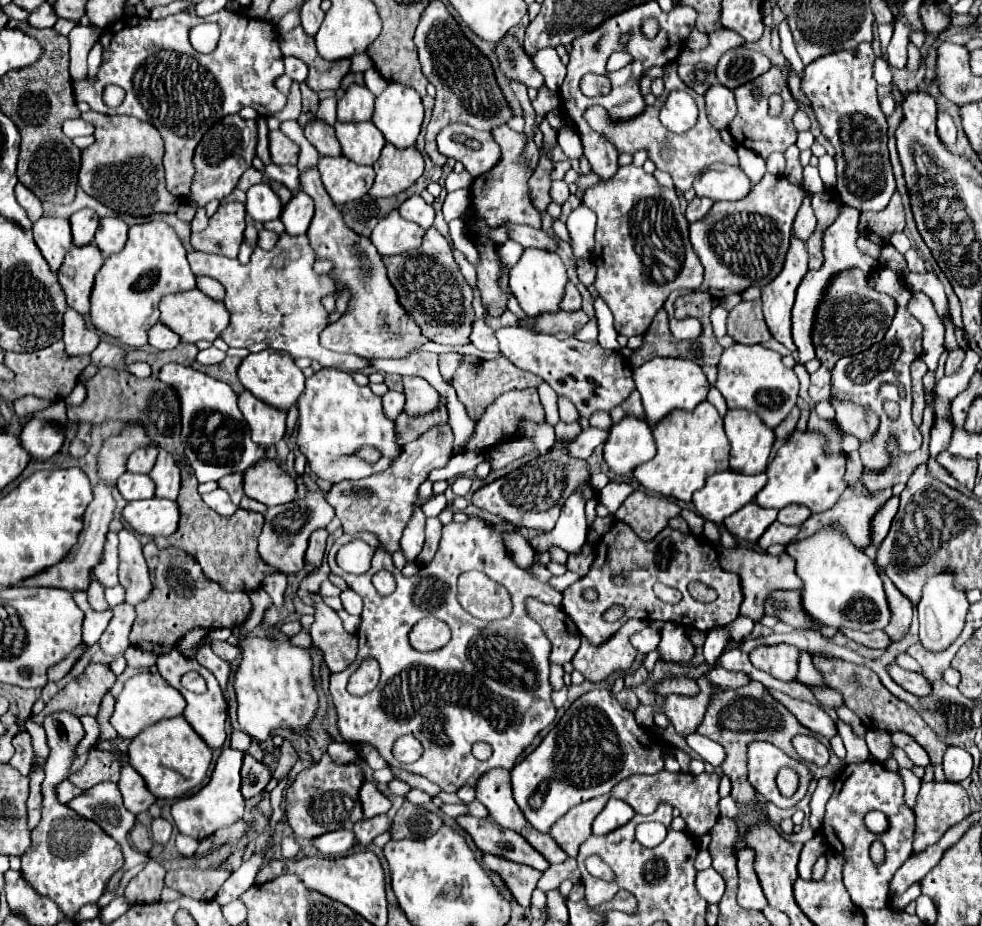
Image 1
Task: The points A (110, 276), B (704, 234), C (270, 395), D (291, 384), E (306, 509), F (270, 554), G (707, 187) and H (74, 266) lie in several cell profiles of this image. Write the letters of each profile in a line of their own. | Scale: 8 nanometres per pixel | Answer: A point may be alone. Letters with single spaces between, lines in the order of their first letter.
A
B
C D
E F
G
H

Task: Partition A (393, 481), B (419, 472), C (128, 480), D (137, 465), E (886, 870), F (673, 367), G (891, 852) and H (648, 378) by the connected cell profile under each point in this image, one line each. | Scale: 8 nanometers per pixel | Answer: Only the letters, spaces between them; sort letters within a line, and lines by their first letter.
A B
C
D
E G
F H

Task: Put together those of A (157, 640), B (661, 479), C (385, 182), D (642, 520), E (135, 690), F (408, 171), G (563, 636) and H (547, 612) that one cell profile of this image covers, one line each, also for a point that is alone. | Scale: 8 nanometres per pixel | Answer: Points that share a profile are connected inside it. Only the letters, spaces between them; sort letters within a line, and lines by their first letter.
A
B
C F
D
E
G H

